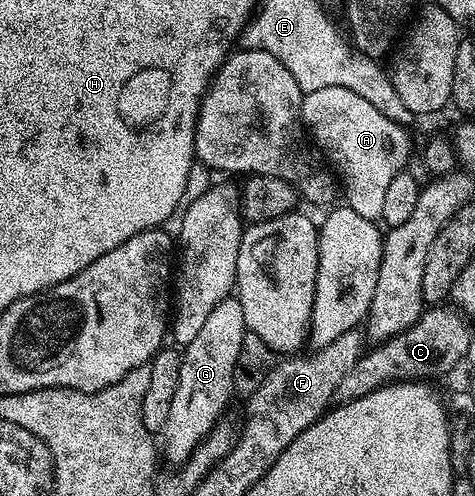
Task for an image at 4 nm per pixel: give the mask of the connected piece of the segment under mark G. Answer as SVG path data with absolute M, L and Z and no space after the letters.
M235 296L224 298L216 305L214 312L194 340L190 340L188 346L183 347L180 360L180 375L178 376L178 392L174 392L174 401L170 404L170 416L166 416L166 424L162 431L162 454L169 458L172 464L183 464L196 450L196 445L204 441L213 430L217 429L220 417L228 406L228 401L234 398L232 389L232 377L234 376L234 364L238 364L238 352L242 352L242 340L246 333L244 317L242 316L242 304Z

